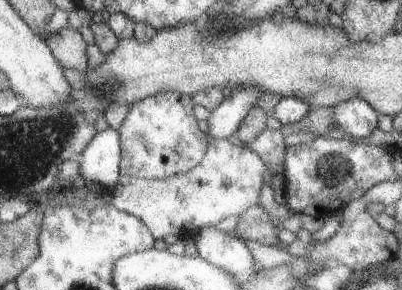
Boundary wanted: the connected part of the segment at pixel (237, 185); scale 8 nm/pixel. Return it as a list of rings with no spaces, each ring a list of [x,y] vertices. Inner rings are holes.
[[[227,138],[209,140],[203,157],[189,171],[162,180],[118,176],[108,204],[139,219],[158,244],[165,235],[187,237],[197,229],[213,227],[230,215],[241,215],[258,203],[265,173],[263,160]]]

